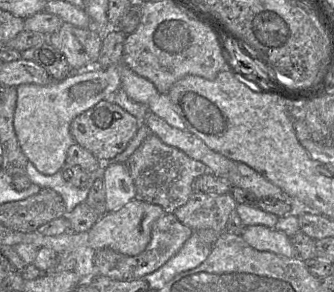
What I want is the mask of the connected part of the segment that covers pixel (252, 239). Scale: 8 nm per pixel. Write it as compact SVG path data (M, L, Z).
M264 225L245 226L241 238L252 248L289 258L299 258L298 252L285 233Z

